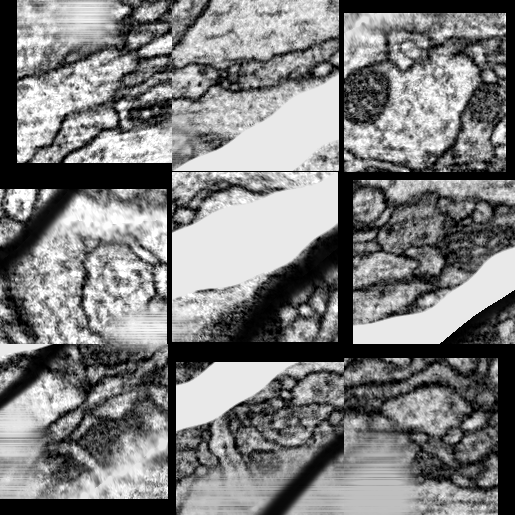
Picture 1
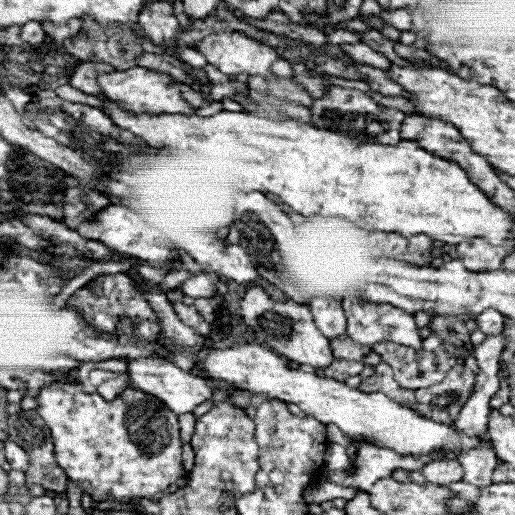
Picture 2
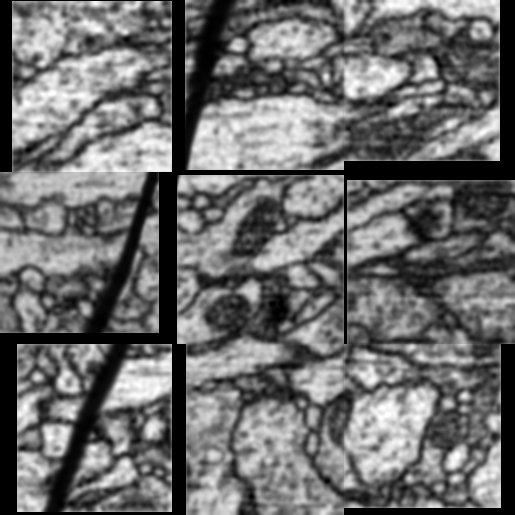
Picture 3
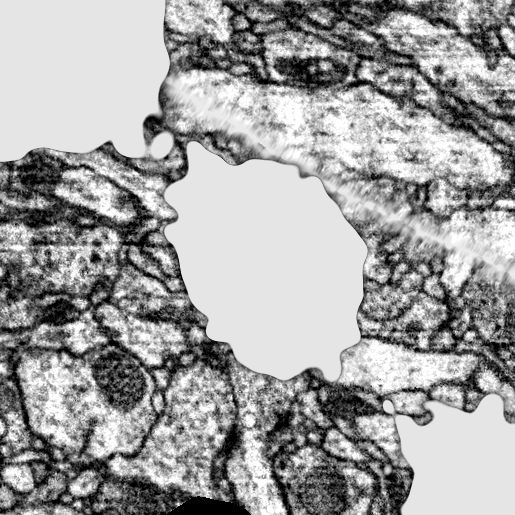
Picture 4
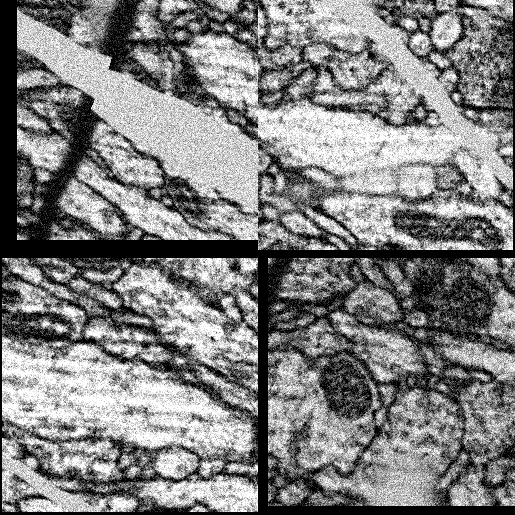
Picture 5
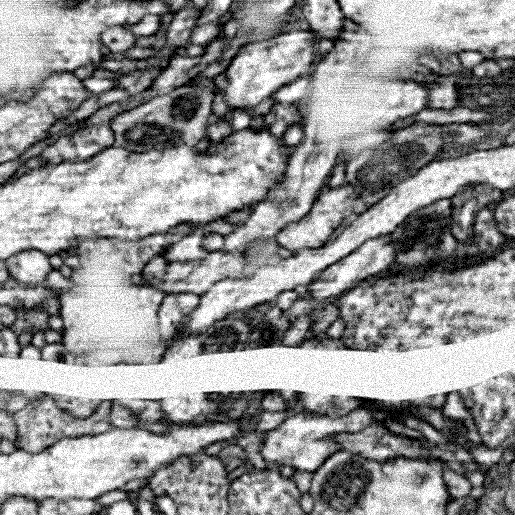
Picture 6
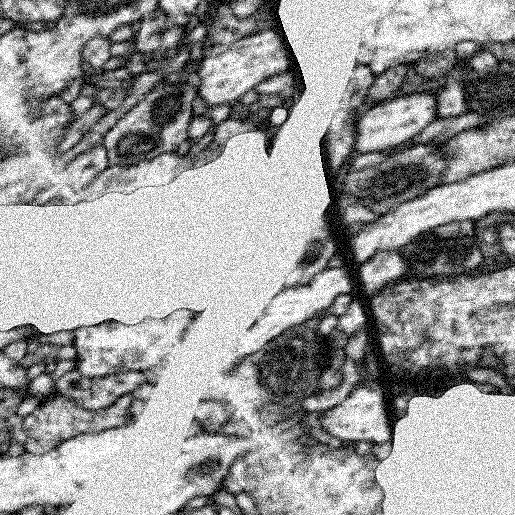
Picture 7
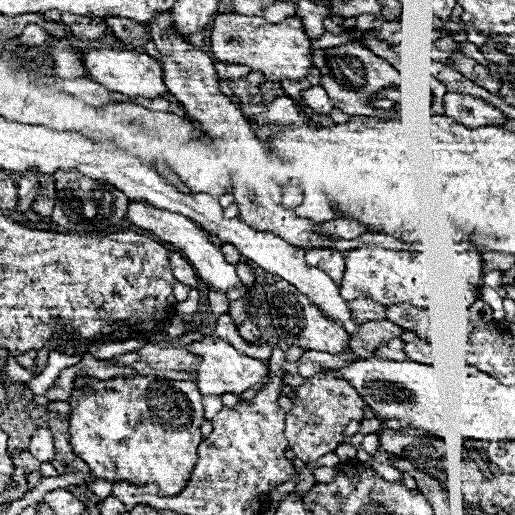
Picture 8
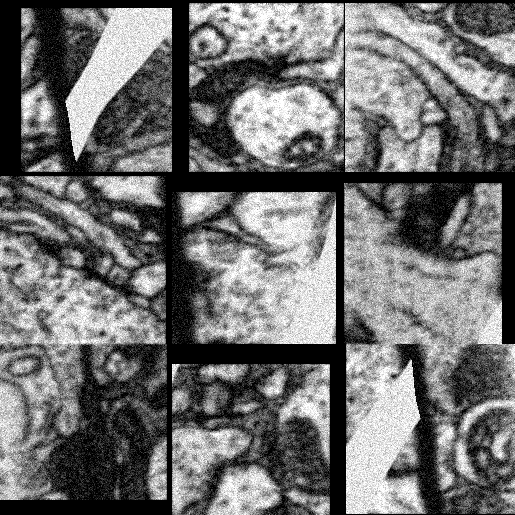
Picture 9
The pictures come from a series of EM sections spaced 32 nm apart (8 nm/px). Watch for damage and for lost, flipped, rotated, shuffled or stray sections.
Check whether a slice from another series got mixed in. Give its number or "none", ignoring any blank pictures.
9

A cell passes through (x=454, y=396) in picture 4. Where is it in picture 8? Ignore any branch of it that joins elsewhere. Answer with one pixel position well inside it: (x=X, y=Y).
(x=510, y=457)

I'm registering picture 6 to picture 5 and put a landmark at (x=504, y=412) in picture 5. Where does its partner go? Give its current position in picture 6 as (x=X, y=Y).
(x=189, y=488)

